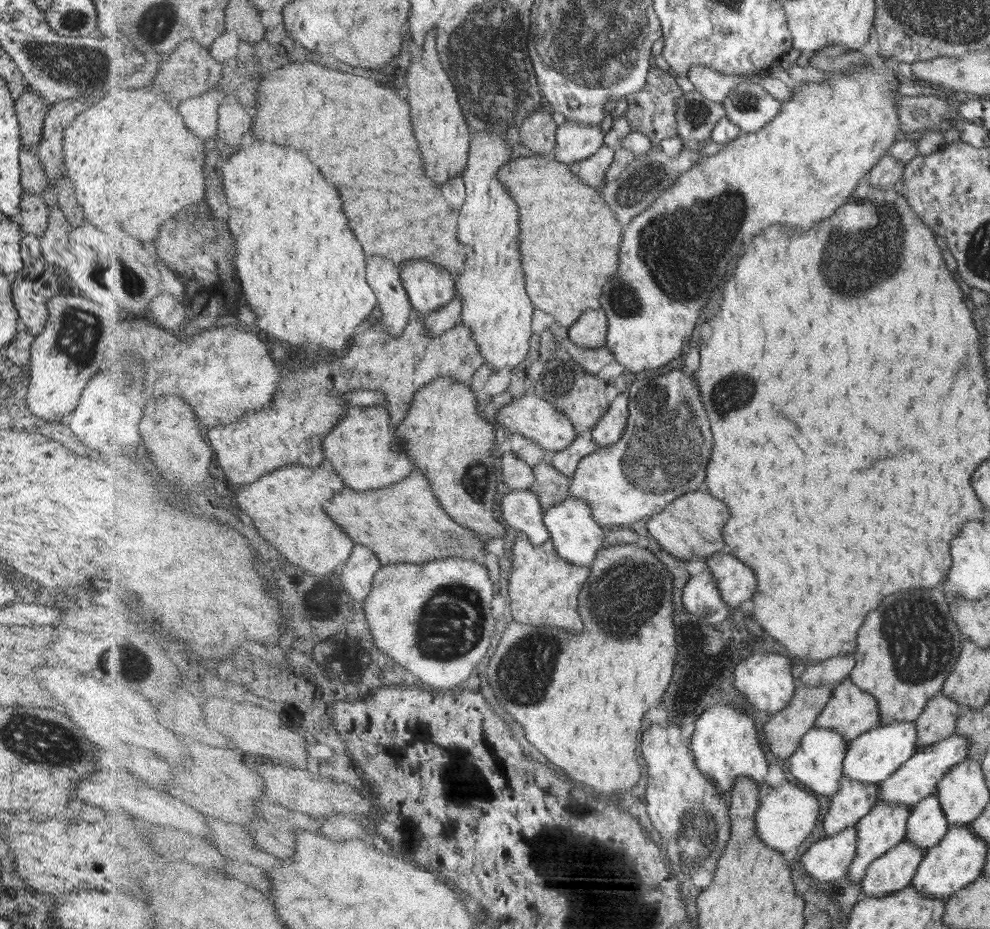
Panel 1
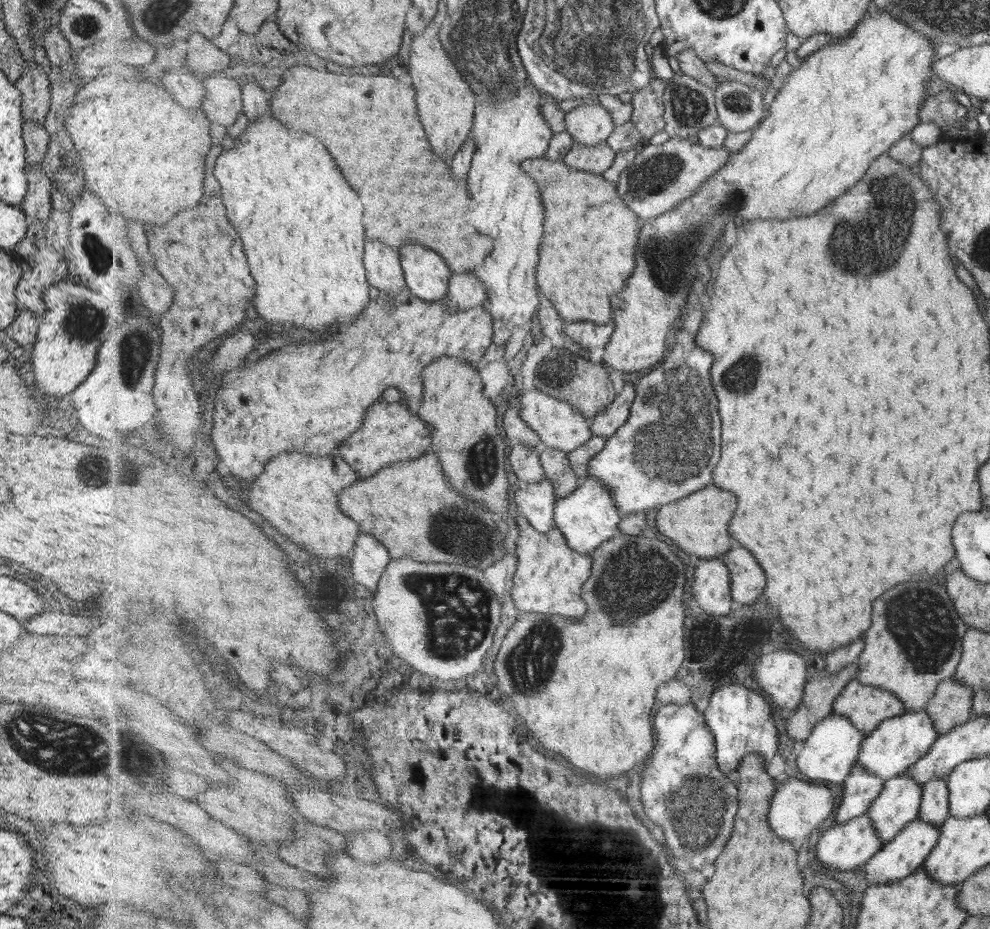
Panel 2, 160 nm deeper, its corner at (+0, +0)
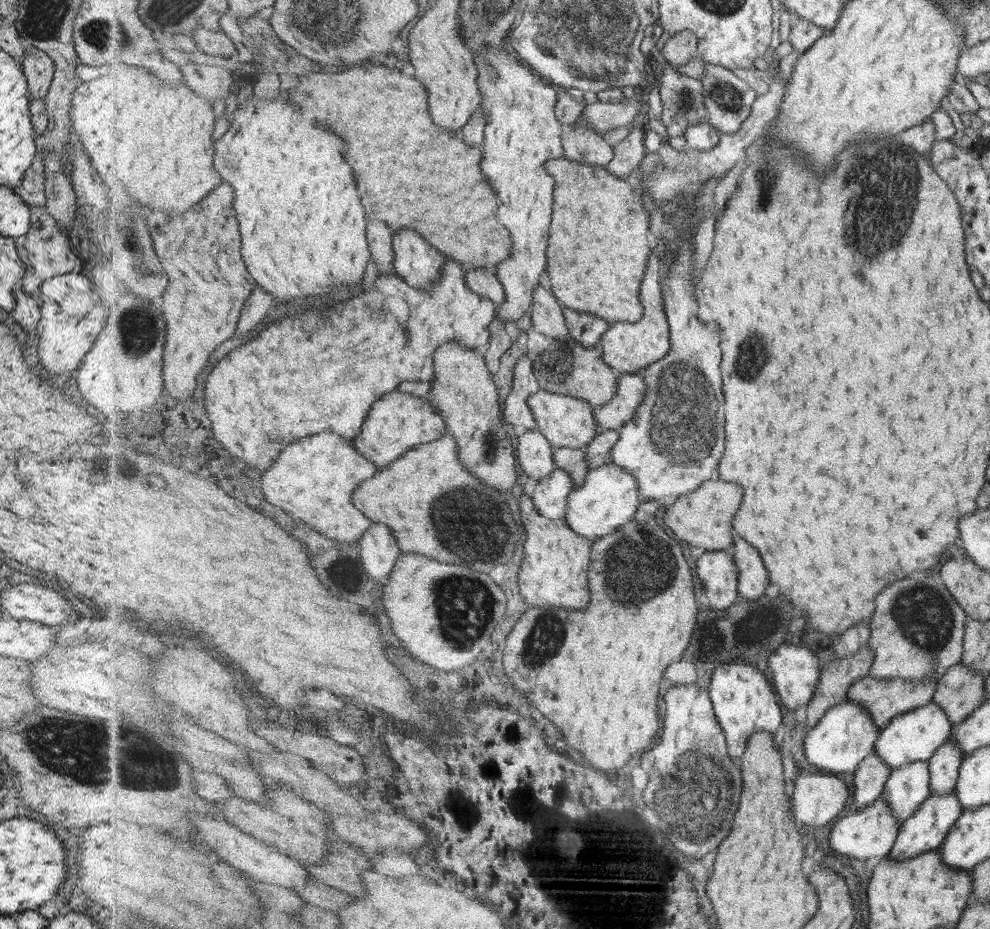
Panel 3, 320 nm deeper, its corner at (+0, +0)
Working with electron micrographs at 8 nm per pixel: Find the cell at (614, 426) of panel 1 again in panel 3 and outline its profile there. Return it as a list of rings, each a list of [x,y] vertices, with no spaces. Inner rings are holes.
[[[624,374],[618,383],[617,395],[595,409],[597,426],[602,430],[621,430],[636,415],[637,407],[646,398],[647,385],[636,374]]]

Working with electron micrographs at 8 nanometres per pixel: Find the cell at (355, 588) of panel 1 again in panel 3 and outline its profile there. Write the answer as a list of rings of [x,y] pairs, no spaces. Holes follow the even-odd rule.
[[[372,523],[372,527],[360,538],[358,565],[372,582],[389,575],[403,554],[394,530],[385,523]]]

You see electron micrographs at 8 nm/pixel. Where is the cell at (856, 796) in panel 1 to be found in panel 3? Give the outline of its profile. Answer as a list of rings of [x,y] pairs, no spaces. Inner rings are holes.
[[[879,753],[869,755],[853,773],[855,788],[853,806],[859,810],[875,803],[885,792],[892,771],[892,766],[887,764]]]

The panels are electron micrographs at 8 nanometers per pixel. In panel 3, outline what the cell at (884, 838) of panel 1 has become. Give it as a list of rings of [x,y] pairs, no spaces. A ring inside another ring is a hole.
[[[917,761],[901,765],[892,771],[882,797],[889,801],[896,817],[903,823],[911,818],[931,795],[932,772],[930,771],[930,761]]]

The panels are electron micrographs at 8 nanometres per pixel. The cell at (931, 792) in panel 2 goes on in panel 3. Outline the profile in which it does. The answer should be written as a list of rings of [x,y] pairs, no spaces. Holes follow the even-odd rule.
[[[953,742],[942,744],[930,761],[932,772],[932,795],[954,792],[958,771],[962,762],[962,750]]]

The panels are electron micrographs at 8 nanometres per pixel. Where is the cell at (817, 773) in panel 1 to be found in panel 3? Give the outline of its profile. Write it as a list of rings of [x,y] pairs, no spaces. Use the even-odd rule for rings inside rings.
[[[845,699],[830,708],[812,729],[807,730],[804,741],[805,756],[809,764],[821,768],[821,773],[839,775],[854,773],[869,755],[876,750],[880,731],[872,714],[857,701]]]

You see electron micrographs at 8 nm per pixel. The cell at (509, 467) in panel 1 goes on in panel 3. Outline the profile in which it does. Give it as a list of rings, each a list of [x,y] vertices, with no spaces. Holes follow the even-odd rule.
[[[540,430],[525,431],[518,437],[517,458],[519,465],[531,478],[547,478],[557,469],[555,448]]]

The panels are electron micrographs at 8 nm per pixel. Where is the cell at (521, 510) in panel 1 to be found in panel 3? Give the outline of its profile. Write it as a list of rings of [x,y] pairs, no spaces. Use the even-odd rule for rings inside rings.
[[[557,468],[551,476],[540,479],[532,497],[539,512],[550,519],[560,519],[568,511],[569,495],[573,492],[574,480],[563,469]]]

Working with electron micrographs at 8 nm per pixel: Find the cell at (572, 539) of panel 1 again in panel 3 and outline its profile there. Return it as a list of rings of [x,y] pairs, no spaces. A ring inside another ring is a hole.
[[[608,462],[591,469],[585,484],[573,489],[565,517],[575,532],[595,542],[602,536],[615,534],[620,526],[633,521],[641,503],[640,484],[636,476],[627,469]]]

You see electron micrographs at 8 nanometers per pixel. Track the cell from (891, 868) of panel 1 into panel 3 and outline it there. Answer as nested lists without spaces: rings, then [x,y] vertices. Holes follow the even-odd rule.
[[[955,793],[941,796],[931,795],[911,818],[901,823],[900,834],[889,856],[893,860],[903,862],[903,860],[913,860],[917,856],[923,856],[927,852],[940,849],[948,838],[949,831],[953,828],[953,823],[956,822],[962,811],[962,804],[958,801]]]

